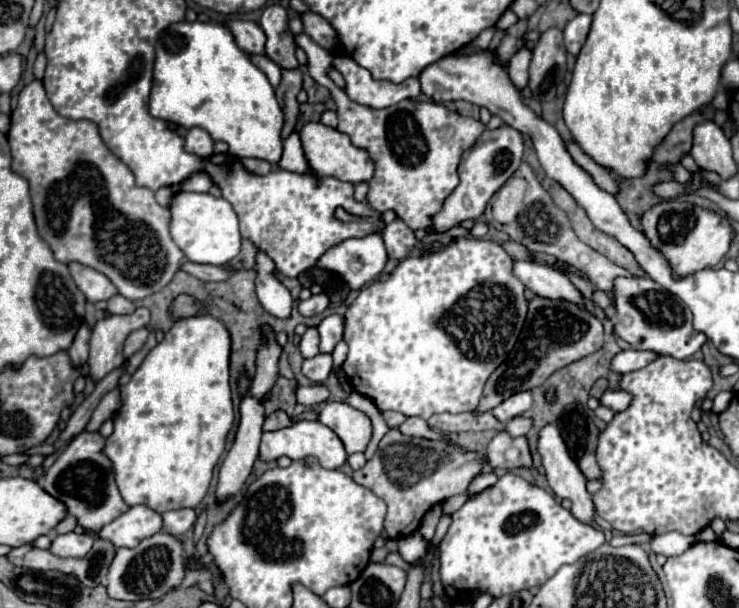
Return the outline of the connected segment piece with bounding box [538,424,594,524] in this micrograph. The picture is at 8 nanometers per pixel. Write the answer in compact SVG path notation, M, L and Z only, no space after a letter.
M546 424L540 432L538 432L538 454L542 456L542 466L548 478L550 488L554 490L556 496L560 498L568 498L572 502L572 514L586 524L592 524L592 516L594 516L594 504L592 504L592 494L586 492L586 478L584 474L578 470L576 462L570 458L566 444L560 436L560 430L556 424Z

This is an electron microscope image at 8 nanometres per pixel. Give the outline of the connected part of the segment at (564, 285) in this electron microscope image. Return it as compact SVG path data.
M514 260L512 272L526 288L530 288L534 294L542 298L552 298L552 300L562 298L584 306L578 288L568 280L568 276L550 266L526 260Z

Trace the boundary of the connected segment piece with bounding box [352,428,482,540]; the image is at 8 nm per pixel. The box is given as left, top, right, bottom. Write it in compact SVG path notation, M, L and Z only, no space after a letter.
M392 428L380 442L372 460L364 468L354 472L354 480L372 490L388 506L384 520L384 530L388 538L396 540L398 536L408 536L418 530L422 516L438 502L444 502L450 496L462 494L474 476L480 474L482 456L468 452L462 446L448 444L446 440L430 442L422 438L410 438L400 434L398 428Z

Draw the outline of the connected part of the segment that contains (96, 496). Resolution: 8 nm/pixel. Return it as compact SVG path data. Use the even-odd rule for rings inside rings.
M82 430L70 444L68 448L56 458L56 462L48 468L44 476L42 488L58 498L68 514L72 514L78 522L78 526L98 532L102 526L118 518L122 512L126 512L130 506L122 500L118 486L114 482L114 472L112 472L112 462L104 454L104 438L98 432L88 432Z

